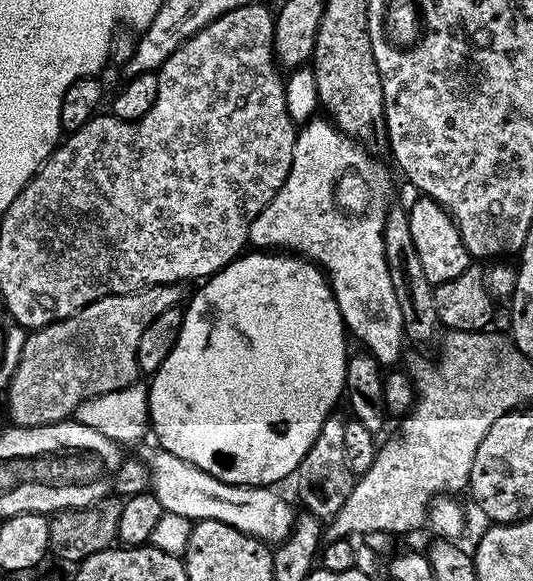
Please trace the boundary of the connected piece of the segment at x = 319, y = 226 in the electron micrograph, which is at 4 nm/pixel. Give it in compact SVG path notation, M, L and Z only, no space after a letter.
M316 116L303 123L296 135L294 160L290 164L290 176L286 176L286 184L282 184L278 196L274 196L274 200L270 200L270 204L266 204L266 208L262 208L262 212L258 212L254 224L250 224L248 241L260 252L291 252L301 258L308 259L309 262L316 263L324 271L324 276L327 278L328 283L332 285L332 294L336 297L336 303L340 309L341 316L344 318L347 333L351 337L353 334L364 345L361 347L367 353L373 354L376 357L381 367L392 368L399 363L396 361L399 360L404 346L406 347L404 325L402 324L402 308L398 308L398 296L394 296L394 284L390 284L390 268L386 268L386 248L382 244L382 228L386 224L386 212L394 198L394 180L392 182L387 168L379 166L375 161L379 162L359 142L346 137L337 126L332 125L327 117Z

